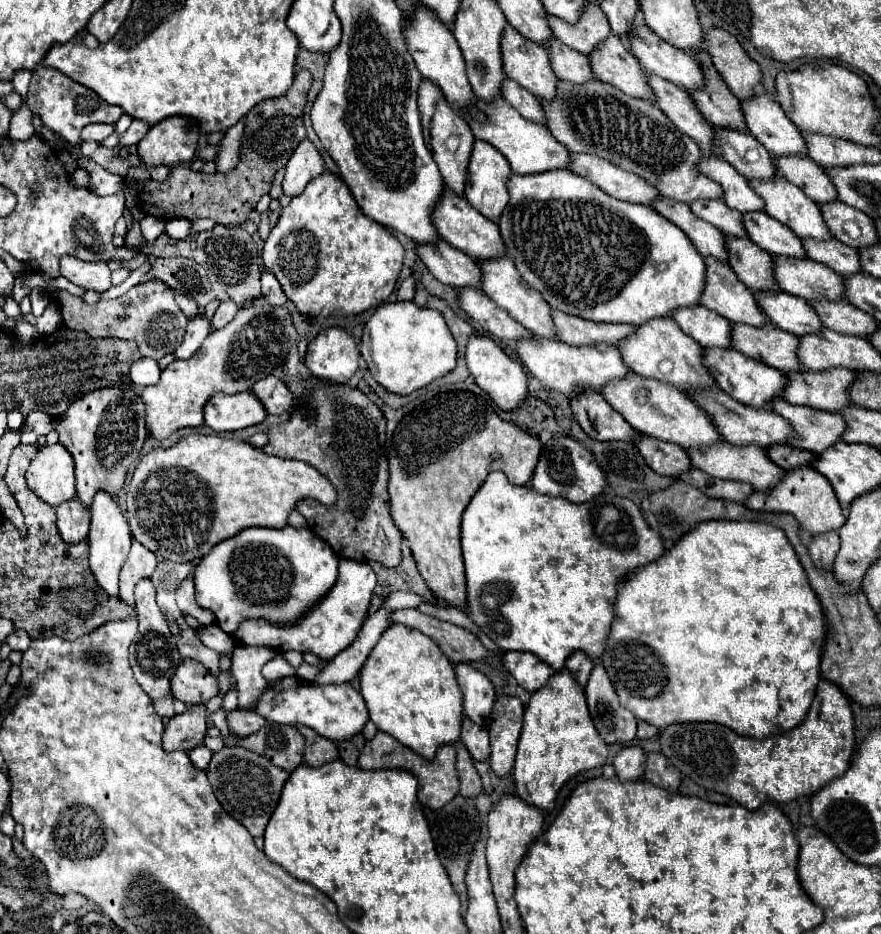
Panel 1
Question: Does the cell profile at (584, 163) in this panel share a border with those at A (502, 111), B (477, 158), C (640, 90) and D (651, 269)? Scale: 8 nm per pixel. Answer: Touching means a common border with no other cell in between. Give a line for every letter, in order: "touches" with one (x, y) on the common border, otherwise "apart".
A: touches (572, 161)
B: apart
C: apart
D: touches (608, 193)

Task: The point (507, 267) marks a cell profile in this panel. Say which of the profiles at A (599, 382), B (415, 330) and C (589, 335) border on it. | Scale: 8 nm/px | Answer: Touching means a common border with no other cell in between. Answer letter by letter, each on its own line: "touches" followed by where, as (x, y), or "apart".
A: touches (548, 339)
B: apart
C: touches (555, 325)

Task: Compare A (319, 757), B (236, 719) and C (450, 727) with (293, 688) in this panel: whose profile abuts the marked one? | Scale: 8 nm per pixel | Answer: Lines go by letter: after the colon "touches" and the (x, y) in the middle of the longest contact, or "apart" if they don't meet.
A: touches (317, 732)
B: touches (258, 715)
C: touches (365, 704)

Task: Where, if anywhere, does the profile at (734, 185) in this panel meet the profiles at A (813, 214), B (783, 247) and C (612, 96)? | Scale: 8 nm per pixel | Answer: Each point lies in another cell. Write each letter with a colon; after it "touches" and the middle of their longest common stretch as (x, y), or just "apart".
A: touches (758, 194)
B: touches (752, 212)
C: touches (711, 178)

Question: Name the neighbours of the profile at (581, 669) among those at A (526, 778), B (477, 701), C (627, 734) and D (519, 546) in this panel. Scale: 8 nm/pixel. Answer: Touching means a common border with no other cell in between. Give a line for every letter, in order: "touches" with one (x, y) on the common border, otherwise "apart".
A: touches (573, 676)
B: apart
C: touches (589, 674)
D: touches (582, 650)

